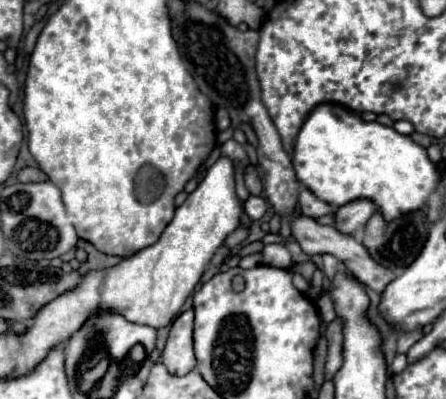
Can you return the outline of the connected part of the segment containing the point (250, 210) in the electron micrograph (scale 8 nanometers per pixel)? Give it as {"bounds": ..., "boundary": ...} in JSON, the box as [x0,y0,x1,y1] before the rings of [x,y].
{"bounds":[244,195,266,221],"boundary":[[[250,195],[248,201],[246,201],[246,205],[244,205],[244,213],[246,213],[252,221],[260,219],[260,217],[266,213],[266,201],[264,201],[264,197],[254,197],[254,195]]]}

